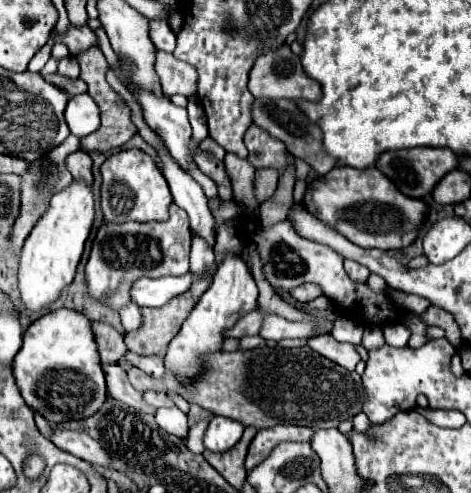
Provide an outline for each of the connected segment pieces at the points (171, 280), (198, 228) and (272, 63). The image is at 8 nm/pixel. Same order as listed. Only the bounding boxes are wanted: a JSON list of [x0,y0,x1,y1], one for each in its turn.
[[130,273,196,307],[156,139,214,245],[248,45,322,101]]

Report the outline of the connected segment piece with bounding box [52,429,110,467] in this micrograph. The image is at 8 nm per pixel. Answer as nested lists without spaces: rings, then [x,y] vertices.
[[[54,429],[52,443],[56,443],[60,449],[92,463],[98,467],[110,467],[110,457],[104,453],[102,445],[88,437],[84,431],[68,431],[68,429]]]

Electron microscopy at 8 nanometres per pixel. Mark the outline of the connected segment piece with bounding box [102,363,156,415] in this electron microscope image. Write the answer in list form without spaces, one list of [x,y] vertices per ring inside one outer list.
[[[102,363],[102,369],[104,369],[104,375],[106,375],[106,383],[108,383],[108,393],[110,397],[134,407],[136,411],[144,411],[144,413],[156,413],[154,407],[146,405],[144,399],[142,399],[142,393],[136,391],[130,381],[128,381],[128,375],[126,371],[118,365],[118,363]]]

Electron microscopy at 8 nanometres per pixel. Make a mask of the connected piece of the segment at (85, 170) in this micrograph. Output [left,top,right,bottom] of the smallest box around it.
[66,151,92,185]

